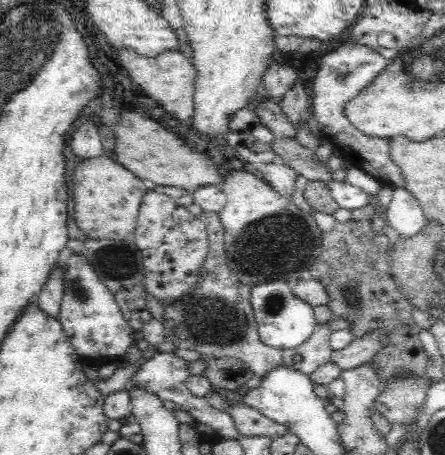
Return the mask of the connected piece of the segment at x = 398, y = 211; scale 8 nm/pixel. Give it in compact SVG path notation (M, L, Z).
M399 186L394 188L385 218L395 230L397 239L413 238L428 224L421 207Z

